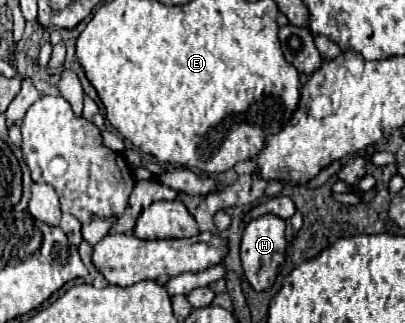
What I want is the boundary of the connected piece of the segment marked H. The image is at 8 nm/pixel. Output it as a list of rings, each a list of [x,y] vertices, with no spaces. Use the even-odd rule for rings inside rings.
[[[263,214],[259,218],[253,218],[245,232],[243,232],[243,240],[241,240],[241,262],[243,262],[243,270],[245,270],[245,278],[249,280],[249,284],[257,290],[263,292],[267,290],[279,272],[279,266],[285,262],[285,250],[287,250],[287,238],[285,238],[285,220],[275,216],[275,214]]]

